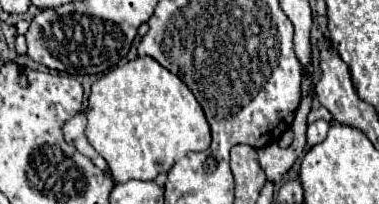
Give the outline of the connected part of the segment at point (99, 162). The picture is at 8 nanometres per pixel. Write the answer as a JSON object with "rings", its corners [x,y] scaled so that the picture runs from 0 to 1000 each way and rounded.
{"rings":[[[211,544],[195,574],[185,574],[169,613],[164,613],[164,662],[174,681],[174,701],[195,711],[216,760],[227,760],[259,828],[280,838],[285,809],[274,789],[274,770],[232,701],[232,681],[222,672],[222,623],[227,623],[227,564]]]}

